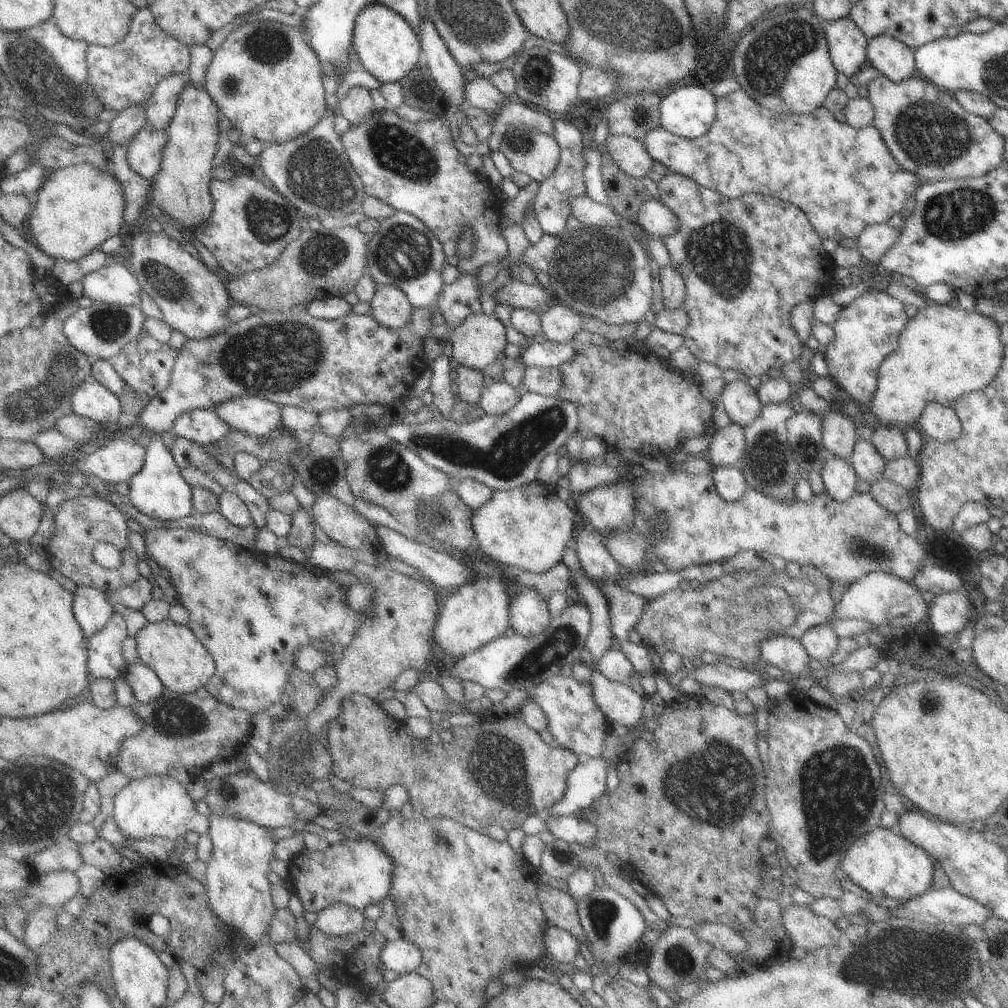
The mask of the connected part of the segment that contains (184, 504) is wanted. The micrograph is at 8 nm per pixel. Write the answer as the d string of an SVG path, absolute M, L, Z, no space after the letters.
M151 432L142 470L129 482L130 502L142 513L156 520L182 520L193 513L191 486L182 478L170 449L160 433Z

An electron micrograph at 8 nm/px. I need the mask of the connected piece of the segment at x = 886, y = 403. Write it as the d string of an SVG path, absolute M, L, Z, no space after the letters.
M929 302L925 308L918 308L916 315L909 319L893 353L882 361L877 374L877 390L867 411L876 416L882 426L915 426L929 402L950 407L963 394L984 390L996 378L1003 365L1004 355L1005 345L1000 339L1000 325L992 317L962 309L955 302Z

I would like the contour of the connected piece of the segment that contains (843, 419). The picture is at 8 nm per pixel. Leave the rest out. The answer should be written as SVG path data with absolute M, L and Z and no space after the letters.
M828 410L822 417L822 444L832 455L849 460L857 441L854 421L842 411Z

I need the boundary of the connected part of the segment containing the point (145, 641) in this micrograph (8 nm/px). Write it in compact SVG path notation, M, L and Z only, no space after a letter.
M170 617L159 623L148 623L135 636L137 652L142 663L158 675L166 689L192 694L205 687L215 673L215 660L196 638L192 629L175 623Z

